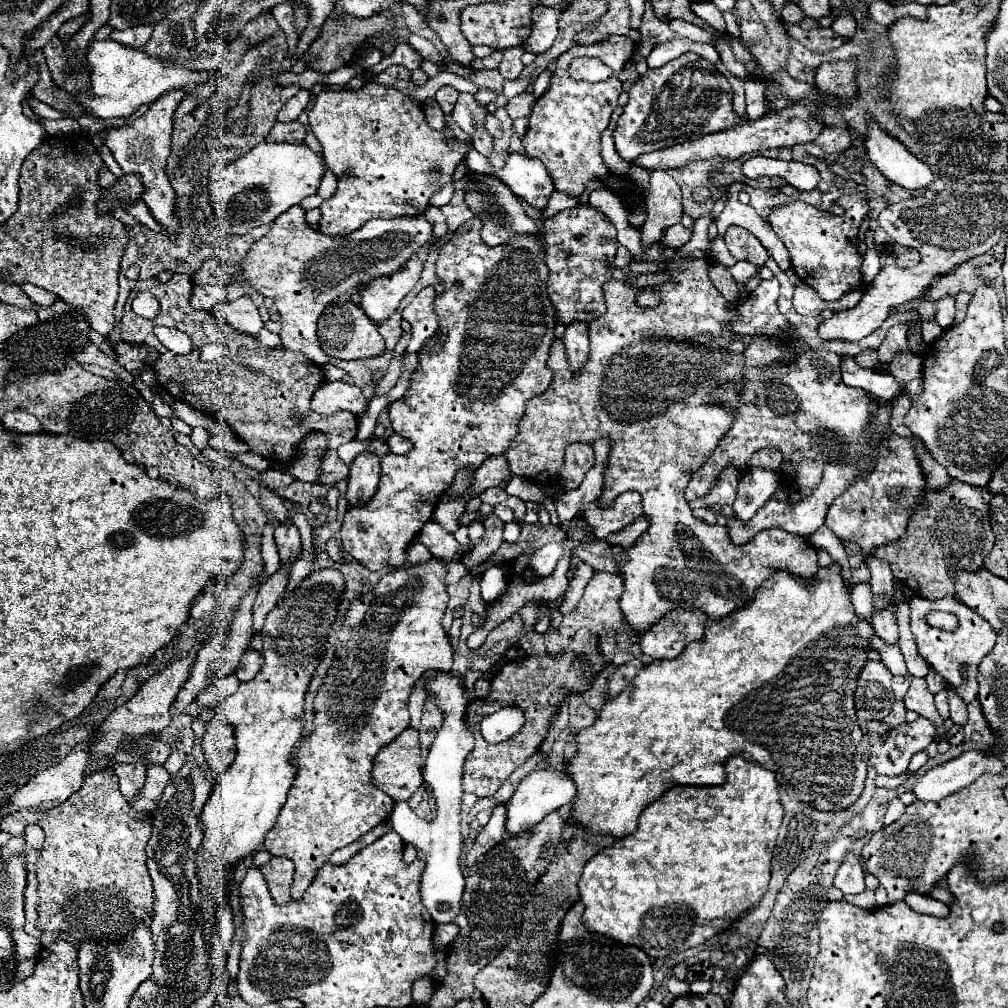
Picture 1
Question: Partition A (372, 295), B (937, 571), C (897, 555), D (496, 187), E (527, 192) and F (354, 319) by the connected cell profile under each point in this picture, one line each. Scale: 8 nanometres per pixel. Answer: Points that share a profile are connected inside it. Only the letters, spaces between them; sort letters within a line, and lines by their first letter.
A
B C
D
E
F

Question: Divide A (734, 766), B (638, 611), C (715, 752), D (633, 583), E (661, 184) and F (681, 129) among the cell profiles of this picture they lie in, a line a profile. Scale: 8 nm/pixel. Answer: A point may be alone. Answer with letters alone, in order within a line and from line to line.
A
B D
C
E
F

